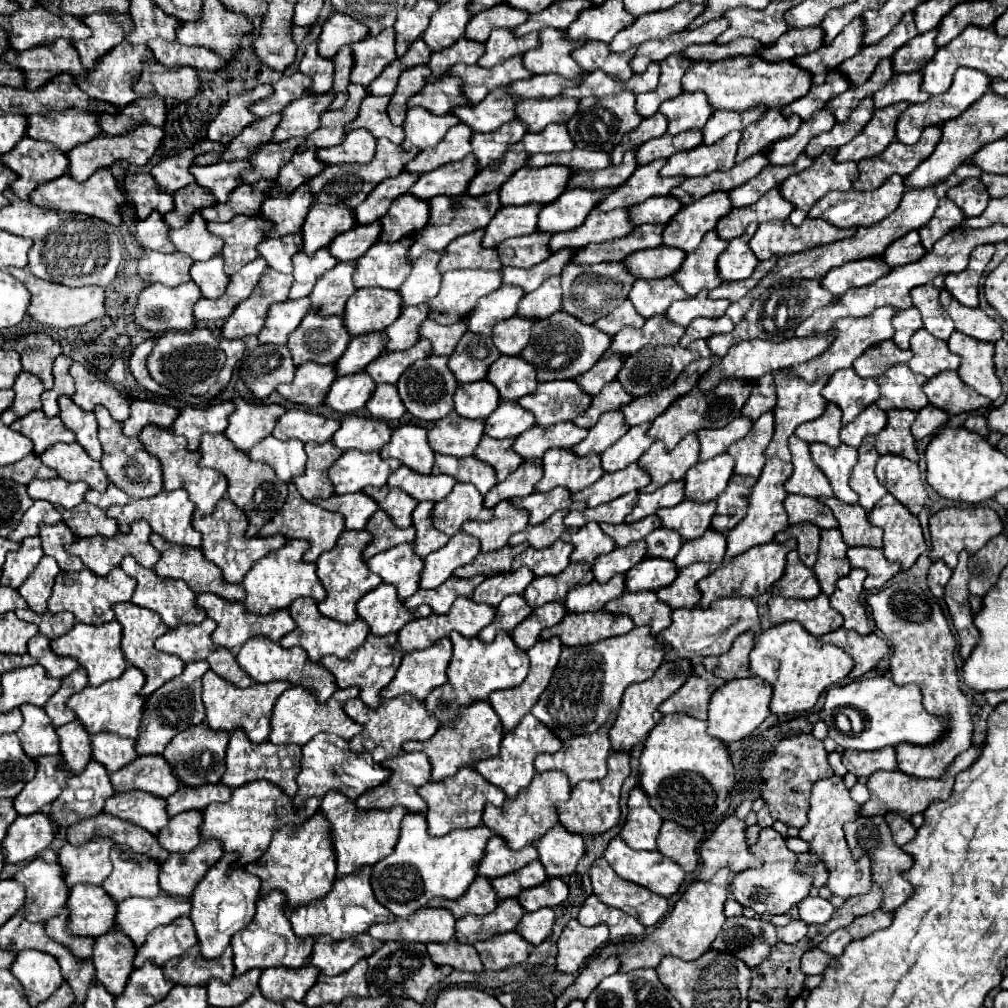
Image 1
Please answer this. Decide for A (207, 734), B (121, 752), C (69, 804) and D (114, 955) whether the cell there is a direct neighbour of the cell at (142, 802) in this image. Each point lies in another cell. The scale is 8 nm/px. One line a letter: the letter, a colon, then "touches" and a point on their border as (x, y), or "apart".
A: apart
B: apart
C: touches (106, 800)
D: apart

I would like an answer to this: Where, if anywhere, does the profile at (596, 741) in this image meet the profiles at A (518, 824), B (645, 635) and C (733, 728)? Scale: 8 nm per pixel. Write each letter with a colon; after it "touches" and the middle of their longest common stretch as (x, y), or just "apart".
A: touches (561, 772)
B: touches (591, 731)
C: apart

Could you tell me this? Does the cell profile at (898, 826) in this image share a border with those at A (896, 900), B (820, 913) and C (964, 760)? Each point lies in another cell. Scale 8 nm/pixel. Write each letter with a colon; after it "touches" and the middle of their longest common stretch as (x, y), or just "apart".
A: touches (891, 833)
B: apart
C: touches (898, 815)

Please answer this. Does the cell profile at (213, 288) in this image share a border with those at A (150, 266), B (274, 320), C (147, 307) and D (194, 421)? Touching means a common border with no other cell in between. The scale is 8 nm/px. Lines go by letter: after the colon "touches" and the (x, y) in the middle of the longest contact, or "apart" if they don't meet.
A: touches (189, 270)
B: apart
C: touches (198, 287)
D: apart

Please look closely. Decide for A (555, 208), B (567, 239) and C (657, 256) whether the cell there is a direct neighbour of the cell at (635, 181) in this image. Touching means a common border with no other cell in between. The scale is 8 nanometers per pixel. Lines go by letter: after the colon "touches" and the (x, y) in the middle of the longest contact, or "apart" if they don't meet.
A: touches (602, 201)
B: touches (611, 209)
C: apart

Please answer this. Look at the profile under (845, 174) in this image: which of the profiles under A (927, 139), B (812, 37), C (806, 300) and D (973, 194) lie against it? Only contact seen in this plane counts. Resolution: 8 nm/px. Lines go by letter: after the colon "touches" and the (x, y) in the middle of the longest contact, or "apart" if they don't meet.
A: touches (856, 176)
B: apart
C: apart
D: apart

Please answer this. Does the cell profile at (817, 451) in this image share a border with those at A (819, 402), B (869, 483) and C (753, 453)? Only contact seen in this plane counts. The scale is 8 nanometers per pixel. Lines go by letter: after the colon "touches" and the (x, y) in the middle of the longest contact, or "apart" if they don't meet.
A: apart
B: touches (850, 476)
C: apart

